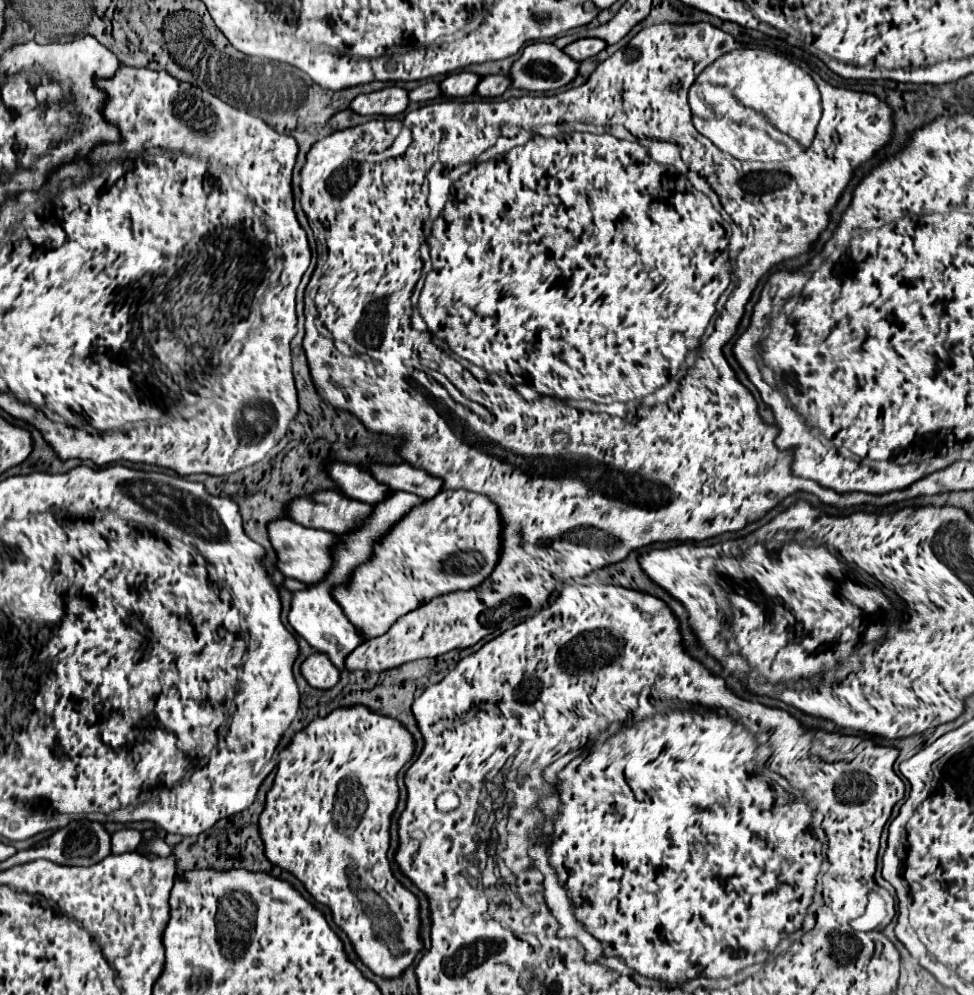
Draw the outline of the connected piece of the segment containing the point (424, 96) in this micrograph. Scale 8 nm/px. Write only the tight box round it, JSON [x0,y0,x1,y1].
[410,80,442,102]

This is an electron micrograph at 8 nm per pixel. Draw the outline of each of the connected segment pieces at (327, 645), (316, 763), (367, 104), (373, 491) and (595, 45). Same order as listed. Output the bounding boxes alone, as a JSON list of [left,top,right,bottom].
[[288,576,366,672],[260,706,422,978],[350,86,408,116],[328,464,390,504],[564,38,608,60]]

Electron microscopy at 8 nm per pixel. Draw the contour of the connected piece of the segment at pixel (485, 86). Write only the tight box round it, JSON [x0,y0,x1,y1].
[476,76,510,98]

